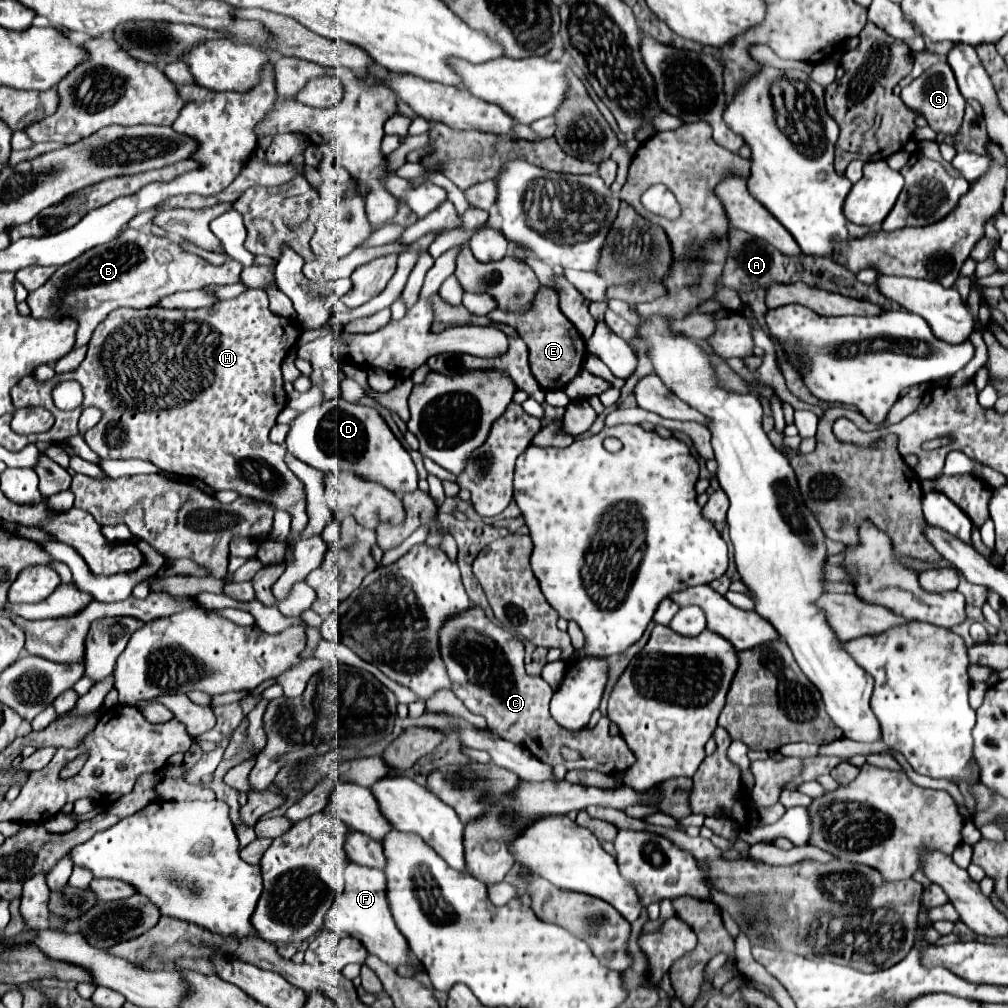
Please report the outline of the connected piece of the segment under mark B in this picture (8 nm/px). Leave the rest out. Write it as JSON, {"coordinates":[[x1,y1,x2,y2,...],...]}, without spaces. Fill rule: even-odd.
{"coordinates":[[124,229,114,241,92,247,90,251,86,251,84,255,80,255,68,265,58,267,56,277,48,279,42,287,32,291,26,303,32,309,32,317,36,319,50,319,54,315,56,317,74,315,78,321,74,347,86,345,96,325,104,321,112,309,118,307,142,309,154,305,160,297,172,295,176,291,202,289,204,285,210,283,218,283,218,285,238,283,242,271,240,263,236,263,234,259,216,267,198,255,186,253,176,241,168,237,156,237,152,233,144,233,138,229],[70,277,72,277,72,287,70,287],[46,293,52,293,52,303,46,303]]}

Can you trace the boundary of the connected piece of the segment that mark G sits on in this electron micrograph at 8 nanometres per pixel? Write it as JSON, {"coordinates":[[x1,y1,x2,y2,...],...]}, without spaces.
{"coordinates":[[938,63,938,65,932,65,930,69,926,69,918,79,914,79,908,87,902,89,900,97,910,109,924,115,928,119,928,125,934,131,944,131,944,133,956,133,958,131,958,127,962,123,966,101,964,101,960,89,956,85,956,79,954,79,948,63]]}

